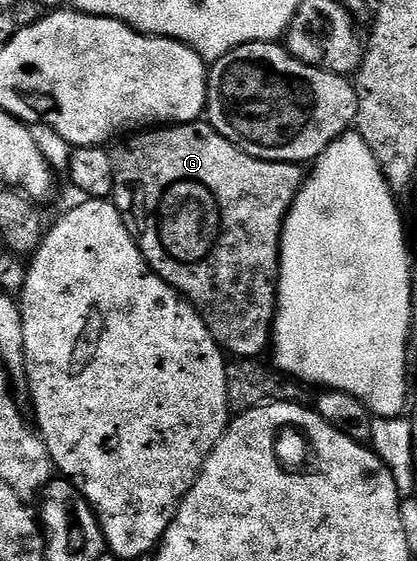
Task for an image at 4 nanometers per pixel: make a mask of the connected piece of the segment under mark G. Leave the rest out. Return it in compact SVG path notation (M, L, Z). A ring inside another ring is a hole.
M206 120L167 124L162 128L147 128L142 132L132 133L128 138L131 138L128 142L120 141L118 143L120 146L110 151L115 189L113 201L121 212L121 220L125 228L129 228L129 236L133 236L137 248L151 267L151 273L165 280L191 303L191 307L201 316L205 328L209 328L217 345L228 355L236 359L258 359L261 356L259 354L265 353L266 350L268 353L273 342L275 312L279 304L279 245L283 239L283 221L287 219L295 197L299 195L299 190L303 186L304 167L294 162L266 162L249 156L241 152L241 148L229 144L229 140L218 134Z

